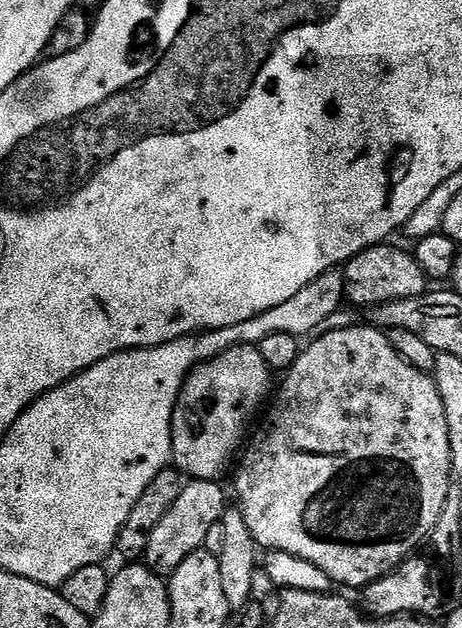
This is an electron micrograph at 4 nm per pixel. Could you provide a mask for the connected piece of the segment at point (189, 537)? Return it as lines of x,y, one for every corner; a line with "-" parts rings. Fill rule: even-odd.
189,480
183,494
175,501
175,506
167,510
163,522
151,530
151,542
147,542
144,563
158,574
171,574
183,563
187,554
197,552
204,546
204,539
211,526
221,522
225,515
227,501
222,485
216,480

